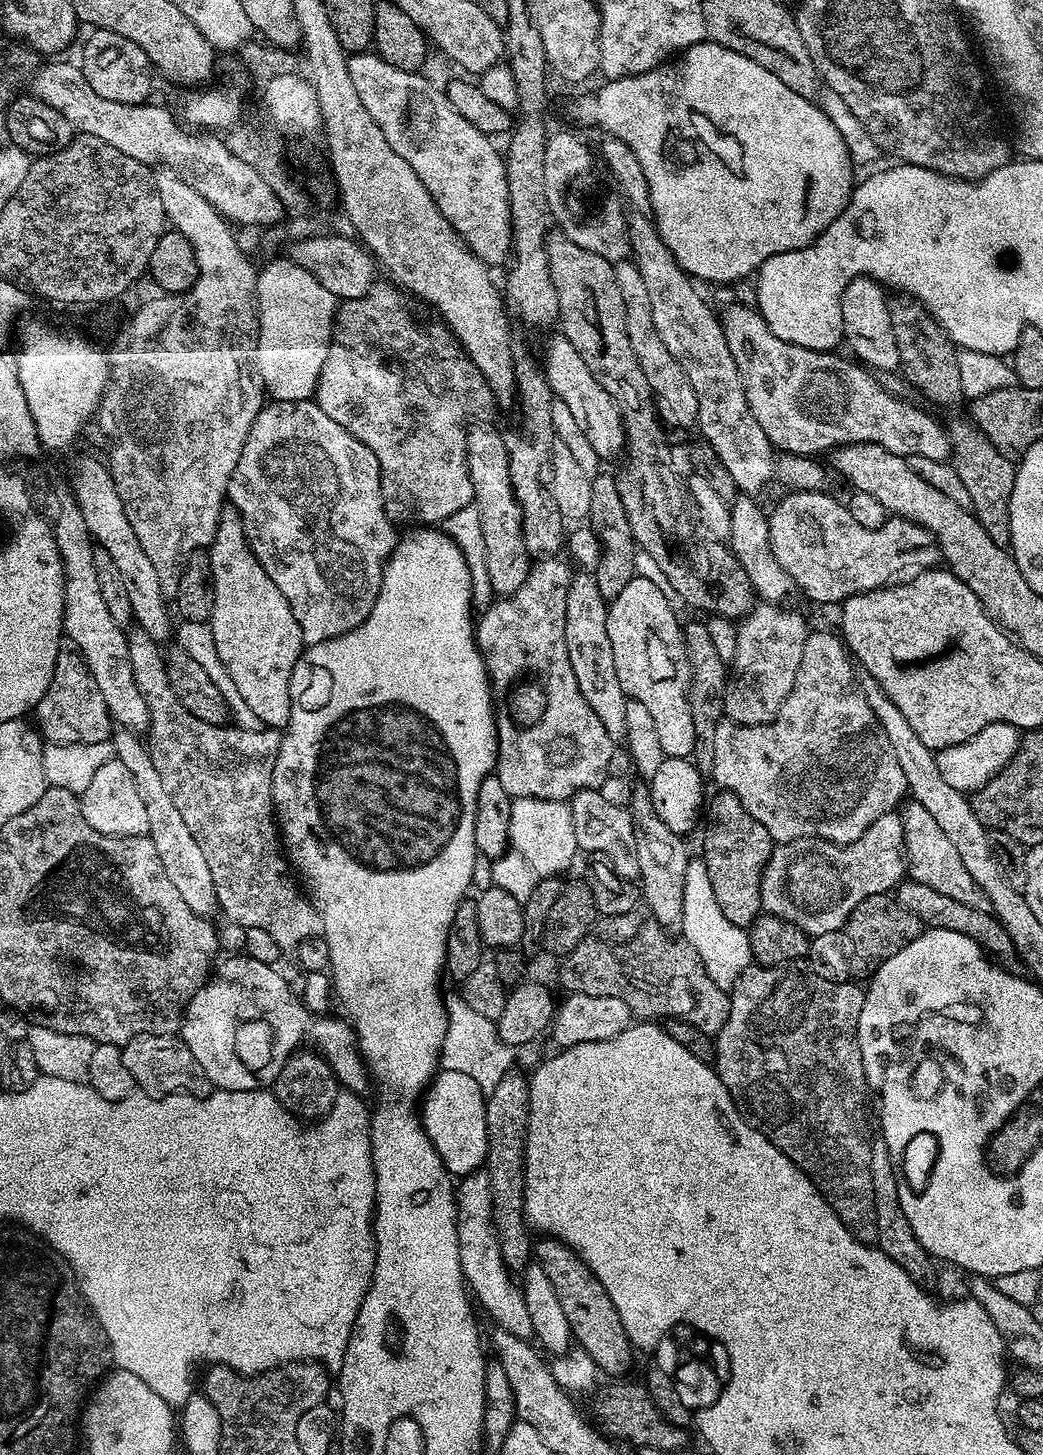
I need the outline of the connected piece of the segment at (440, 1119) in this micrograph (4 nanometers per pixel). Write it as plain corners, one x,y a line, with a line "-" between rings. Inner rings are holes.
437,1071
433,1081
422,1096
422,1105
418,1115
424,1125
430,1142
434,1142
434,1150
442,1158
453,1177
463,1178
475,1172
484,1163
488,1155
488,1139
486,1138
486,1103
485,1093
466,1074

